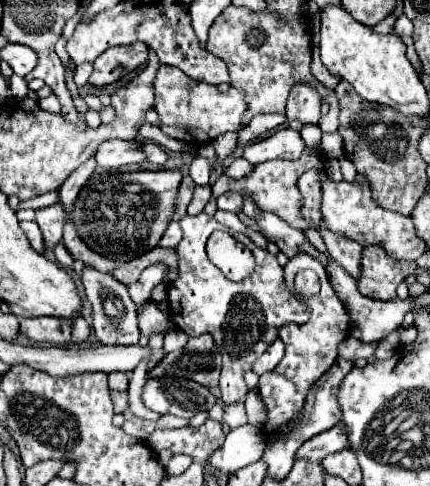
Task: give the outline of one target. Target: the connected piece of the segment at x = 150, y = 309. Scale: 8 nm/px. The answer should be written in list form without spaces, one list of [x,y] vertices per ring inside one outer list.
[[[150,299],[150,301],[146,301],[146,303],[142,303],[142,305],[136,305],[136,309],[138,309],[138,323],[140,323],[140,331],[142,331],[142,335],[150,335],[150,333],[154,333],[154,331],[168,331],[174,323],[170,321],[170,317],[166,315],[166,313],[162,313],[158,307],[156,307],[156,303]]]

